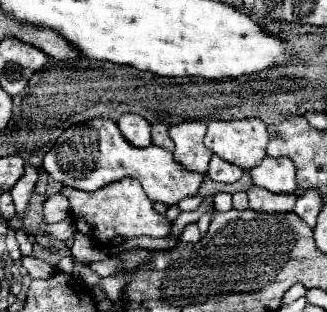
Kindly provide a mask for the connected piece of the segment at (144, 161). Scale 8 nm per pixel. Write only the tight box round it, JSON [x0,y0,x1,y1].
[43,118,203,206]

